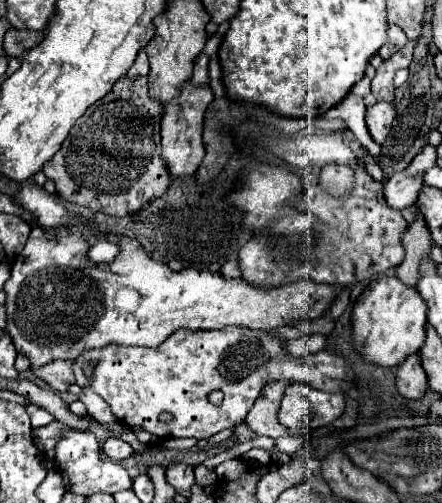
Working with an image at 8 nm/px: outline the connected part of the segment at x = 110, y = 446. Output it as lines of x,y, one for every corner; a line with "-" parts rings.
108,438
108,440
104,442
104,454
106,454
110,460
114,460
114,462
120,462
120,460
128,458
132,452
134,452
132,446
126,444
126,442
120,440
120,438

